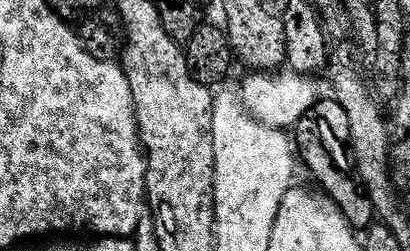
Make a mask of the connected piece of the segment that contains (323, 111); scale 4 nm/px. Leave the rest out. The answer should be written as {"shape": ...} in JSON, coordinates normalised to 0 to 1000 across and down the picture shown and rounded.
{"shape":[[[783,382],[732,462],[717,502],[717,594],[741,637],[751,689],[778,749],[820,813],[861,916],[885,920],[910,892],[912,845],[895,761],[871,709],[851,594],[854,494],[844,450],[812,382]]]}

